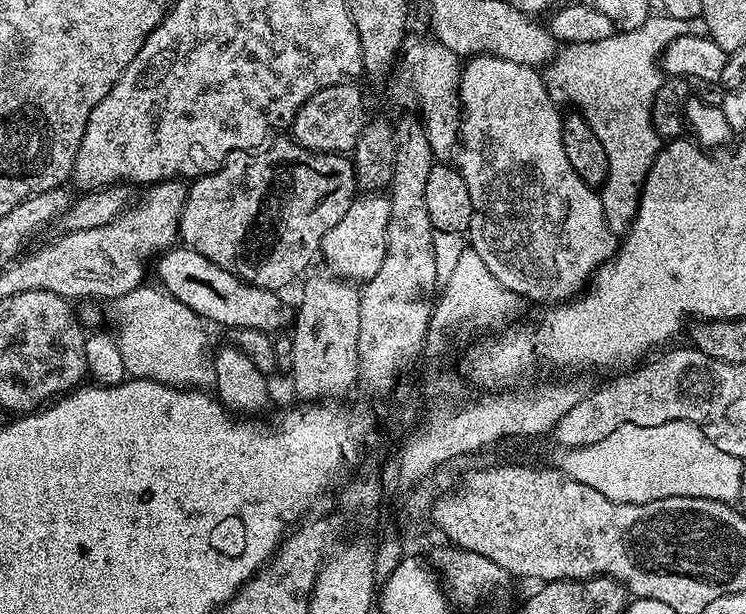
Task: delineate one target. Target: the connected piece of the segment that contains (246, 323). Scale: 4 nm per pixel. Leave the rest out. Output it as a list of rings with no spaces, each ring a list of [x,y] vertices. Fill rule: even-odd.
[[[173,246],[167,252],[159,253],[156,262],[156,276],[161,280],[159,283],[163,291],[190,306],[190,310],[194,310],[194,314],[198,314],[209,325],[225,324],[228,330],[253,328],[276,334],[284,324],[284,304],[273,289],[259,288],[239,280],[230,274],[230,270],[222,270],[222,266],[210,262],[210,258],[202,258],[202,254],[193,248]]]

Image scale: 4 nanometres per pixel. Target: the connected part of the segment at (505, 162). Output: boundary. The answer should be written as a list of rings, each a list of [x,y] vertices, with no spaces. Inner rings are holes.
[[[474,56],[463,65],[460,73],[460,142],[454,156],[455,167],[459,168],[462,178],[466,178],[466,190],[470,190],[470,226],[466,233],[470,247],[476,251],[478,258],[486,262],[486,270],[498,278],[498,282],[516,297],[537,300],[540,306],[551,306],[572,299],[589,283],[597,268],[611,261],[618,247],[618,236],[612,233],[609,217],[605,216],[603,204],[597,189],[582,182],[574,166],[566,159],[566,150],[562,146],[562,112],[544,85],[543,75],[535,67],[510,62],[501,56]]]

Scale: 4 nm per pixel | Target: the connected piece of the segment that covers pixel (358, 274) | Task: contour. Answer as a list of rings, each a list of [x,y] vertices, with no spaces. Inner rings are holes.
[[[360,194],[353,200],[350,210],[342,214],[338,226],[326,234],[320,247],[322,261],[329,273],[349,282],[363,282],[374,278],[386,258],[386,238],[390,222],[390,202],[384,194]]]

